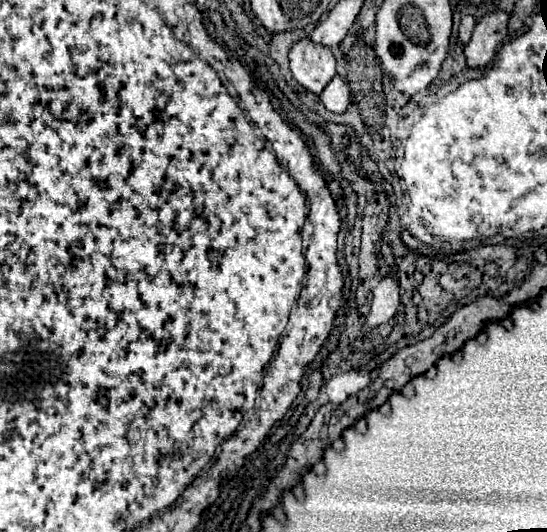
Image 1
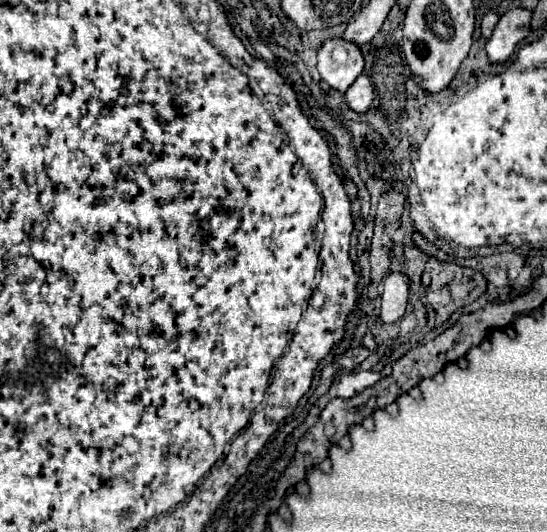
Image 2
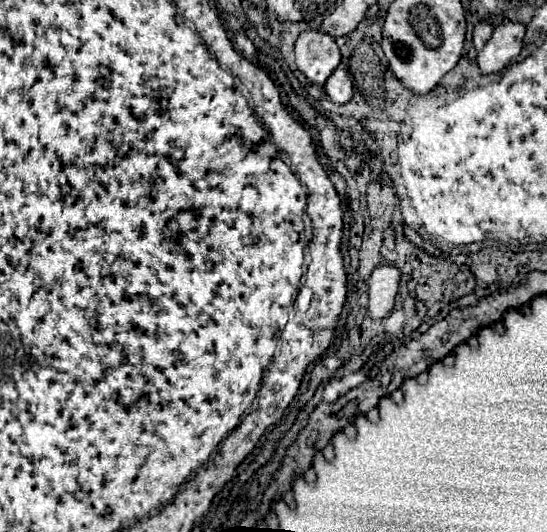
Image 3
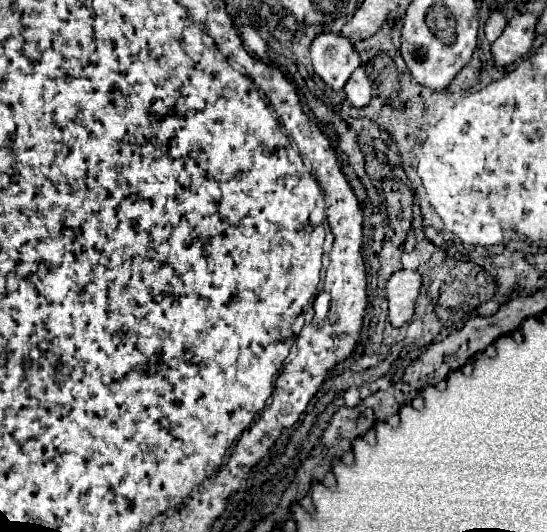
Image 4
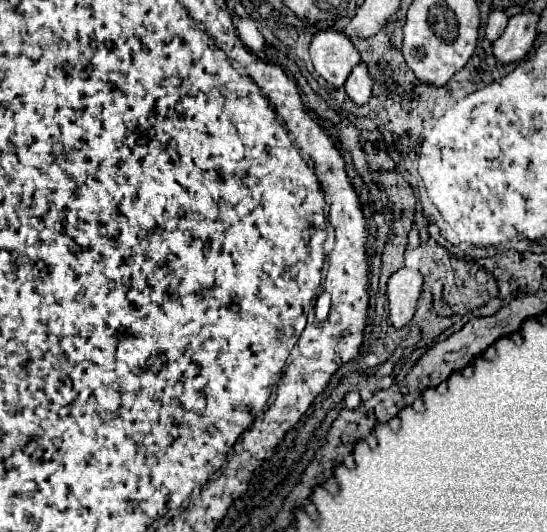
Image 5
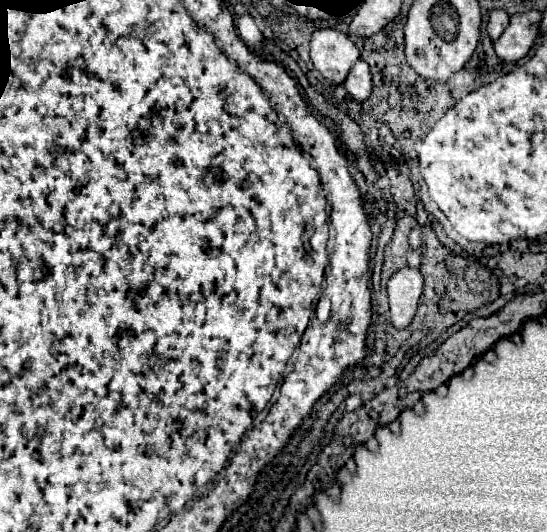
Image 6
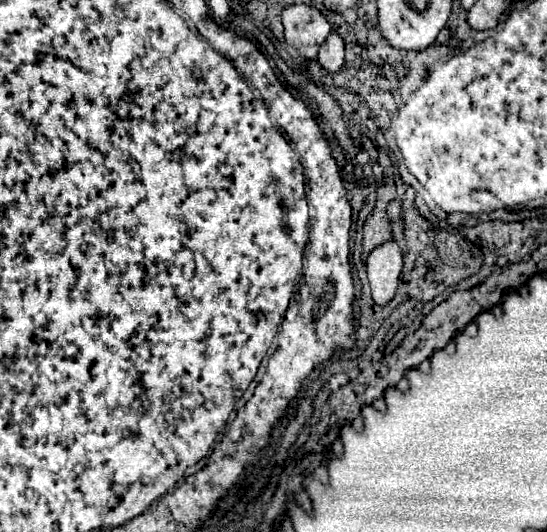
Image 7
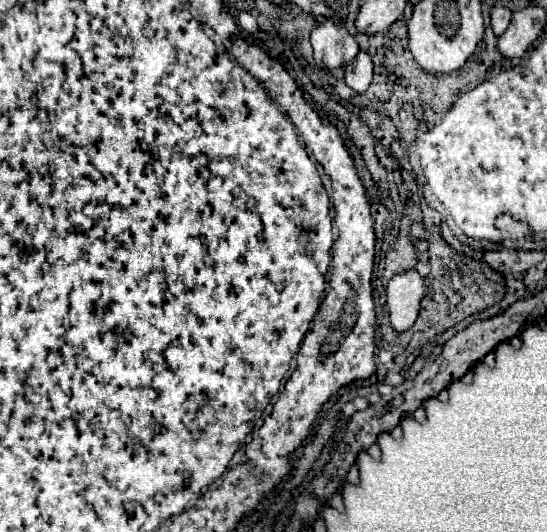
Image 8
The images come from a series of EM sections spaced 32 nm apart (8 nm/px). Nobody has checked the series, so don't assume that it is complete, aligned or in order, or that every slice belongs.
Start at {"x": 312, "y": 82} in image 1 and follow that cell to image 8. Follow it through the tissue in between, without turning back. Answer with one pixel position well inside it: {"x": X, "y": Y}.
{"x": 334, "y": 49}

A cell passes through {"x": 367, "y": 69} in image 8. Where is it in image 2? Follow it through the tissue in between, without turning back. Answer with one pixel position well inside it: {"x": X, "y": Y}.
{"x": 360, "y": 96}

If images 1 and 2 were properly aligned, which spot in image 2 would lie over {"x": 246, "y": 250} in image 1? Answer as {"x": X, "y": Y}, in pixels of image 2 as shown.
{"x": 262, "y": 245}

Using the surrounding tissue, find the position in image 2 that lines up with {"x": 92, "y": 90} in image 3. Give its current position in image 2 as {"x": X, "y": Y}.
{"x": 112, "y": 99}

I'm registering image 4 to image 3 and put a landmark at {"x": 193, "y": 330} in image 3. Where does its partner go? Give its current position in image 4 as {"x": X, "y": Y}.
{"x": 205, "y": 330}

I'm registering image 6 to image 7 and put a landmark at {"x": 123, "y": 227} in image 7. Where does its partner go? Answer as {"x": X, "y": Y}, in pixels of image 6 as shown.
{"x": 145, "y": 244}

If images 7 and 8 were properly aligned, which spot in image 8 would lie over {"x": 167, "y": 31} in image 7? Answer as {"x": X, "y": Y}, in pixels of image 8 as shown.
{"x": 195, "y": 49}

